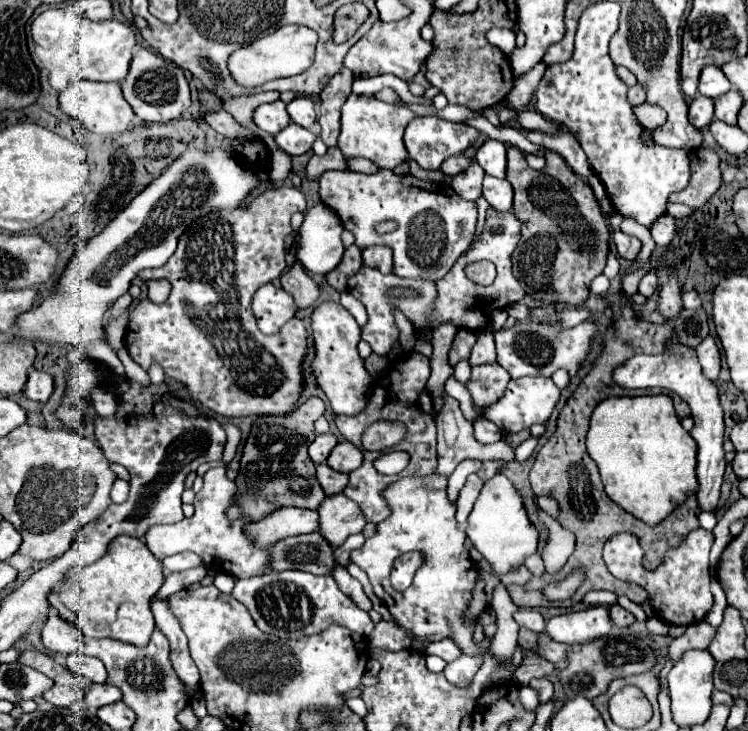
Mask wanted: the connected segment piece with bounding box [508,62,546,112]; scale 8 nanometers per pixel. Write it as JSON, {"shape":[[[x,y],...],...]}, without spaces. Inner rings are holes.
{"shape":[[[540,62],[540,64],[536,64],[530,72],[522,74],[522,76],[518,76],[518,78],[514,80],[514,88],[512,88],[510,94],[508,94],[508,102],[512,104],[512,106],[510,106],[512,110],[516,110],[516,112],[528,110],[528,104],[532,102],[532,96],[534,96],[536,88],[538,88],[538,82],[540,82],[544,70],[546,70],[546,64]]]}

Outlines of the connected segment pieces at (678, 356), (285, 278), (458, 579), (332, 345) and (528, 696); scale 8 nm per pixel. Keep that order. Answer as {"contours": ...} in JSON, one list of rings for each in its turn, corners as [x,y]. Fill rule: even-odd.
{"contours":[[[[676,332],[666,342],[666,350],[659,355],[636,354],[630,362],[628,372],[628,362],[622,364],[620,368],[614,370],[614,382],[624,386],[624,388],[666,388],[676,392],[680,398],[684,398],[690,404],[692,418],[694,418],[694,428],[692,428],[692,438],[698,442],[698,504],[702,510],[716,510],[718,498],[720,498],[720,486],[726,470],[726,458],[724,458],[724,412],[720,406],[718,398],[718,388],[712,380],[708,380],[700,368],[696,348],[684,346]]],[[[294,264],[288,272],[284,272],[280,282],[282,282],[282,288],[294,296],[300,308],[310,306],[320,296],[320,286],[304,272],[302,264]]],[[[438,472],[424,478],[400,478],[384,490],[388,506],[392,510],[390,518],[378,524],[372,538],[364,542],[362,548],[354,550],[350,558],[368,574],[374,594],[382,600],[394,618],[394,624],[412,634],[412,642],[434,642],[450,638],[458,644],[462,654],[484,654],[490,648],[490,636],[480,642],[474,640],[474,630],[480,616],[466,620],[466,610],[472,600],[472,592],[478,582],[478,570],[470,560],[468,548],[464,546],[466,534],[458,530],[452,506],[446,498],[448,478]],[[404,552],[420,552],[424,564],[418,568],[414,582],[404,592],[392,592],[390,570],[392,562]]],[[[322,302],[314,314],[312,314],[312,334],[316,344],[316,358],[314,358],[314,376],[318,380],[318,386],[326,392],[334,414],[346,414],[356,416],[366,408],[368,392],[372,390],[374,376],[368,374],[364,368],[364,360],[358,354],[358,342],[360,342],[360,326],[352,318],[348,310],[344,310],[336,302]]],[[[520,686],[520,700],[524,704],[526,710],[536,710],[540,700],[538,700],[538,692],[530,686]]]]}

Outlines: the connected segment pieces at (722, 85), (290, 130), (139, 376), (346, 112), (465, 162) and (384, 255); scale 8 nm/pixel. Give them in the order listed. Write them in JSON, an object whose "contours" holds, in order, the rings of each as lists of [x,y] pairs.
{"contours":[[[[706,66],[700,74],[700,86],[698,86],[698,92],[702,96],[708,96],[708,98],[720,98],[722,94],[726,94],[728,90],[732,88],[732,84],[726,80],[724,72],[716,66]]],[[[294,122],[288,124],[282,132],[276,134],[276,144],[278,144],[284,152],[288,152],[288,154],[292,154],[292,156],[296,156],[296,154],[306,154],[306,152],[312,148],[314,140],[316,140],[316,134],[312,134],[310,130],[302,128],[302,126],[296,126]]],[[[125,346],[118,350],[117,355],[124,366],[125,375],[128,379],[137,381],[138,383],[142,384],[142,386],[148,386],[148,384],[150,384],[150,378],[147,372],[144,371],[133,360],[131,360],[131,357],[129,356]]],[[[350,94],[342,106],[338,148],[346,158],[368,158],[376,162],[380,168],[396,168],[408,158],[402,136],[404,136],[406,124],[412,118],[414,118],[414,112],[410,112],[408,108],[396,108],[394,104],[380,102],[372,96]]],[[[458,154],[458,156],[450,156],[450,158],[446,158],[444,160],[444,164],[442,164],[442,172],[444,174],[460,174],[460,172],[464,172],[470,164],[474,162],[474,158],[466,158],[466,156],[462,156],[462,154]]],[[[370,246],[362,250],[362,260],[370,268],[378,268],[382,274],[392,272],[392,252],[388,246]]]]}

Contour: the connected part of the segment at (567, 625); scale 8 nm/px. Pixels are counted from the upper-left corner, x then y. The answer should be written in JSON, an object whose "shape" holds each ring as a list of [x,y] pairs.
{"shape":[[[592,606],[588,610],[554,616],[546,622],[546,634],[562,644],[582,644],[602,638],[610,632],[612,620],[606,606]]]}

